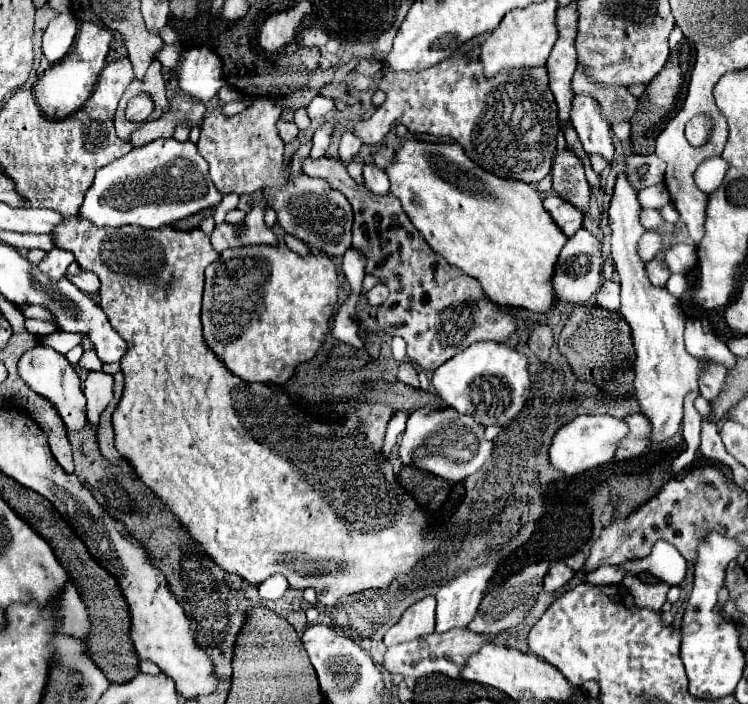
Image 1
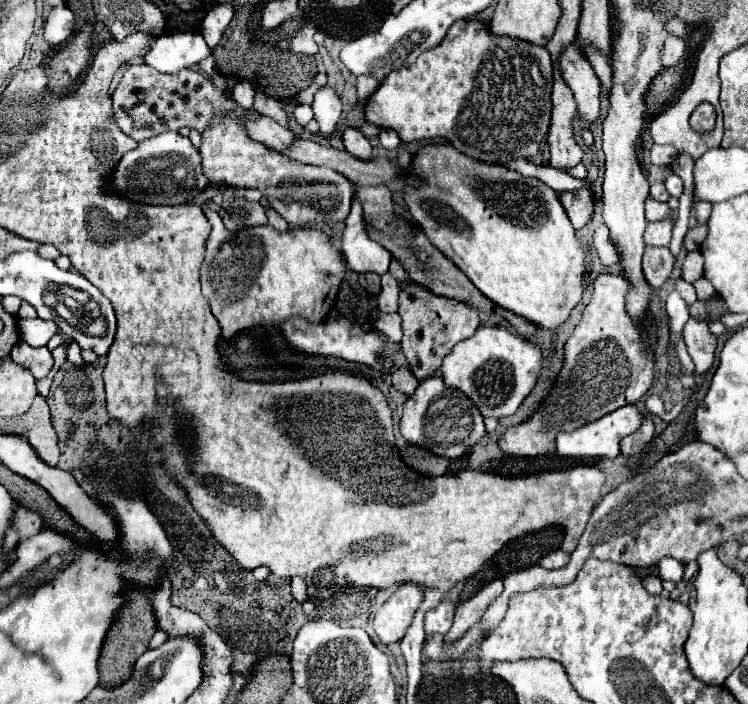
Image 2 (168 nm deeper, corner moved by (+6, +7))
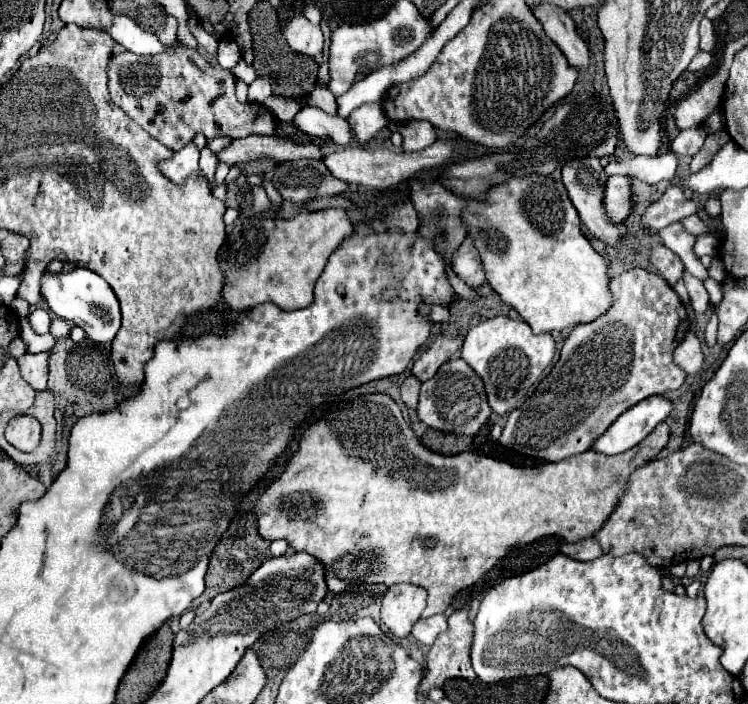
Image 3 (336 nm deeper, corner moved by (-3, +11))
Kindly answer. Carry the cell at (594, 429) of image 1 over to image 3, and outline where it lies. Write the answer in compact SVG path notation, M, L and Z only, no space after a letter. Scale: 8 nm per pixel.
M649 396L647 400L635 404L619 416L611 428L593 444L593 450L603 454L621 454L633 446L637 446L643 438L647 438L657 424L665 422L673 412L673 402L665 396Z

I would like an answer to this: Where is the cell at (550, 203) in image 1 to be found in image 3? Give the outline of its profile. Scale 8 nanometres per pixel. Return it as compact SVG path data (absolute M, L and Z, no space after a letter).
M609 176L605 190L605 208L611 222L627 220L633 212L633 188L629 176Z

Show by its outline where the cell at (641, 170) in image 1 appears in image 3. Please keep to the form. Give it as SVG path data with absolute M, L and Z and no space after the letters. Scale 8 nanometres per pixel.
M703 126L699 128L687 128L687 130L681 130L679 136L671 142L671 150L677 154L677 156L695 156L701 148L703 148L703 142L707 138L707 132Z

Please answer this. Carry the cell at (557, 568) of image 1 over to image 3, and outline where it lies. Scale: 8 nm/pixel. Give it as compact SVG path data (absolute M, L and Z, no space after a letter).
M585 538L585 540L579 540L579 542L573 542L573 544L563 544L561 546L561 552L567 554L569 558L575 558L575 560L595 560L599 556L603 556L603 550L601 550L601 544L595 540L595 538Z

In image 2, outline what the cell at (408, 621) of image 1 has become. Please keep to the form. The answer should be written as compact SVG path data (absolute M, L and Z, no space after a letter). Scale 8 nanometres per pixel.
M404 584L374 616L374 630L382 644L396 644L406 634L416 610L424 602L424 590L418 584Z

